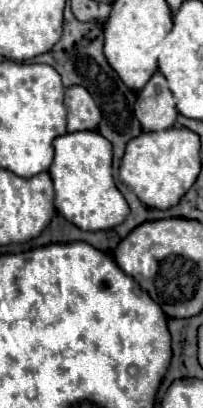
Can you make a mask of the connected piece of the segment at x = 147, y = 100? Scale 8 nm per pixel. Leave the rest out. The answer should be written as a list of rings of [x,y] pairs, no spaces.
[[[155,73],[145,89],[139,91],[135,117],[139,119],[143,131],[165,131],[173,127],[177,119],[177,107],[161,73]]]

